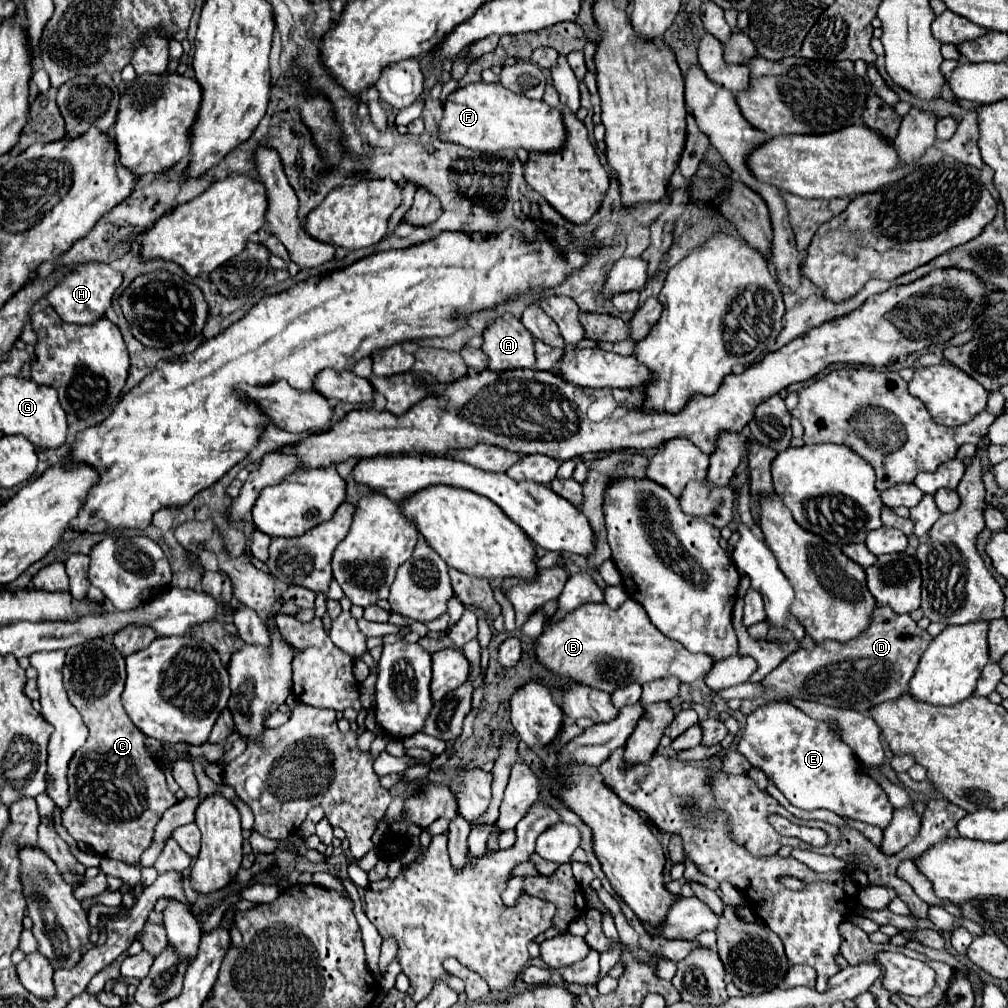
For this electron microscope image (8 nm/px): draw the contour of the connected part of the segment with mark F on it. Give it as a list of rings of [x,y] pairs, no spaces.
[[[477,82],[457,88],[445,98],[443,118],[439,122],[439,140],[483,152],[499,152],[505,148],[525,148],[527,152],[559,150],[565,142],[565,126],[561,122],[561,110],[551,108],[543,100],[515,94],[499,82]]]

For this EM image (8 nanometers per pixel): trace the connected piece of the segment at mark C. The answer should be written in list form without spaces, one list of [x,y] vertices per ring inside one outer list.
[[[105,638],[71,646],[63,668],[63,684],[71,704],[89,728],[85,746],[69,762],[71,804],[61,814],[63,826],[77,842],[85,842],[97,854],[137,864],[153,838],[155,824],[177,798],[167,790],[165,772],[145,746],[147,736],[123,712],[119,698],[125,686],[125,656]]]

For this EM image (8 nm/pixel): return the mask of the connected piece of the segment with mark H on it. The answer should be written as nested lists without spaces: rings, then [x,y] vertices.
[[[87,262],[87,264],[81,264],[79,268],[75,268],[73,272],[69,272],[65,276],[65,280],[61,280],[61,284],[57,284],[47,294],[47,300],[57,310],[61,320],[65,320],[69,324],[81,324],[81,326],[93,324],[105,316],[107,308],[111,308],[113,296],[115,296],[117,288],[121,286],[121,282],[123,282],[123,274],[115,268],[111,268],[109,264]]]

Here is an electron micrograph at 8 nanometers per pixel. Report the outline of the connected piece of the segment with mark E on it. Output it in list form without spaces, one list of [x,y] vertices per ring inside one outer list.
[[[779,700],[755,708],[747,716],[743,738],[737,752],[741,752],[751,766],[761,768],[773,778],[785,798],[803,810],[827,808],[839,816],[849,816],[879,828],[887,828],[893,818],[893,806],[875,780],[867,780],[855,768],[855,756],[845,742],[835,740],[825,722],[813,720],[793,704]]]

